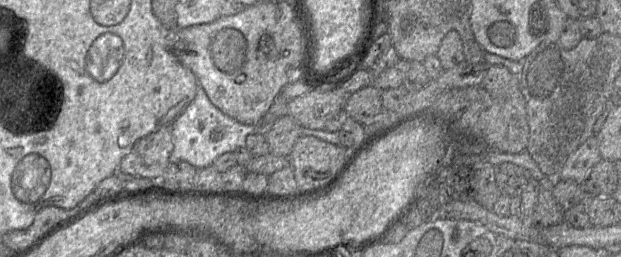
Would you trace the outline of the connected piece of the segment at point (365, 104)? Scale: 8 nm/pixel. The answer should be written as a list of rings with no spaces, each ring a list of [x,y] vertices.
[[[373,84],[363,87],[348,96],[344,109],[360,124],[369,123],[383,109],[381,93]]]

